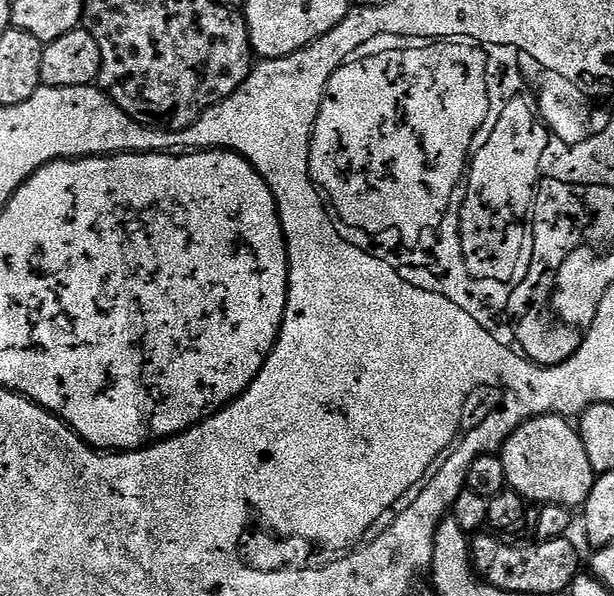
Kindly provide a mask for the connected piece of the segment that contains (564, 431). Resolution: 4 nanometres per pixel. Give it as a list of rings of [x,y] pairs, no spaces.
[[[543,414],[523,422],[504,441],[499,456],[506,468],[508,486],[517,490],[524,497],[525,503],[580,508],[590,496],[598,475],[590,468],[590,459],[586,456],[586,448],[582,448],[579,429],[568,422],[571,421],[563,414]]]

